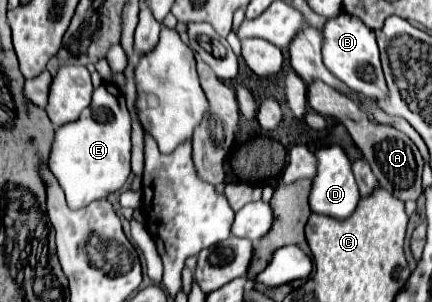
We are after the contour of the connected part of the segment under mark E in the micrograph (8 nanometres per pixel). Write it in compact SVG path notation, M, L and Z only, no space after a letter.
M102 83L94 89L88 111L90 113L84 109L76 121L56 129L48 159L50 171L56 175L72 209L108 197L118 191L130 175L130 115L122 91L112 83Z

